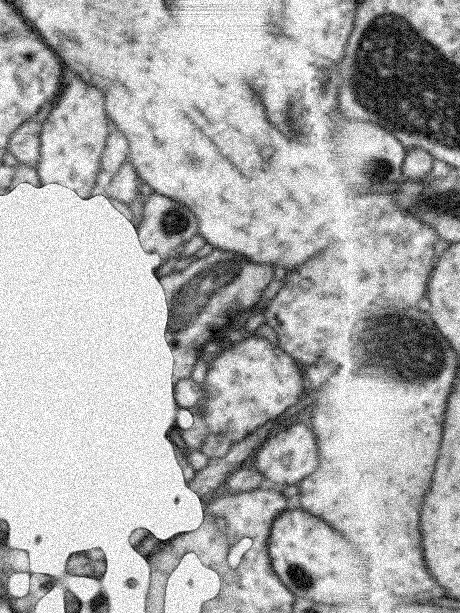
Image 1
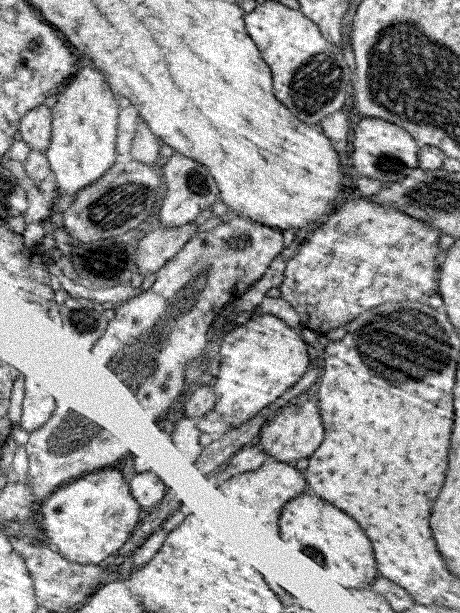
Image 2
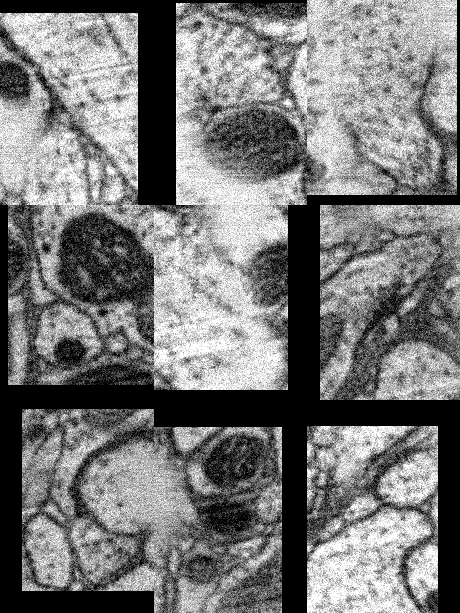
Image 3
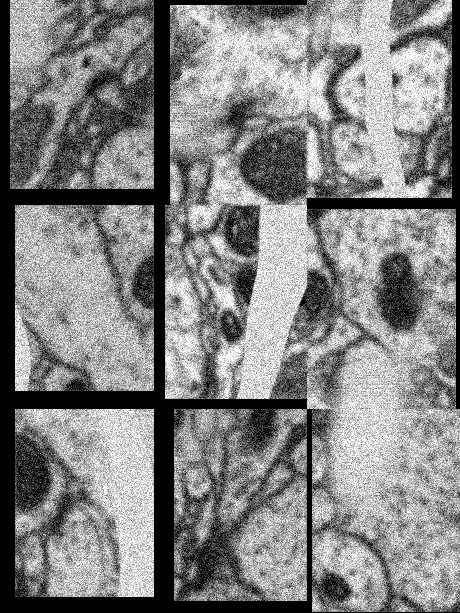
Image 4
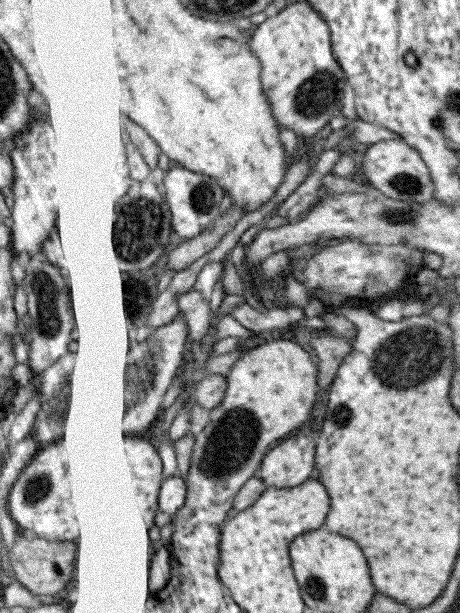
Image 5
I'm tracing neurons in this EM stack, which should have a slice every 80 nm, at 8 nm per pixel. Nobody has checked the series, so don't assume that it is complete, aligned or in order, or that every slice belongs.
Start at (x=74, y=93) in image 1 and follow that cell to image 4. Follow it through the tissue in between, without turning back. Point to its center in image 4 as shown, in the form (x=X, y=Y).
(x=74, y=573)

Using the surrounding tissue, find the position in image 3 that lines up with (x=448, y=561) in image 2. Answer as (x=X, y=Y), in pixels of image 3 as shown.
(x=432, y=143)

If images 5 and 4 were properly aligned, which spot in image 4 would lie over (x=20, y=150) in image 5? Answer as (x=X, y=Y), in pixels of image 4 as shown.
(x=57, y=548)

